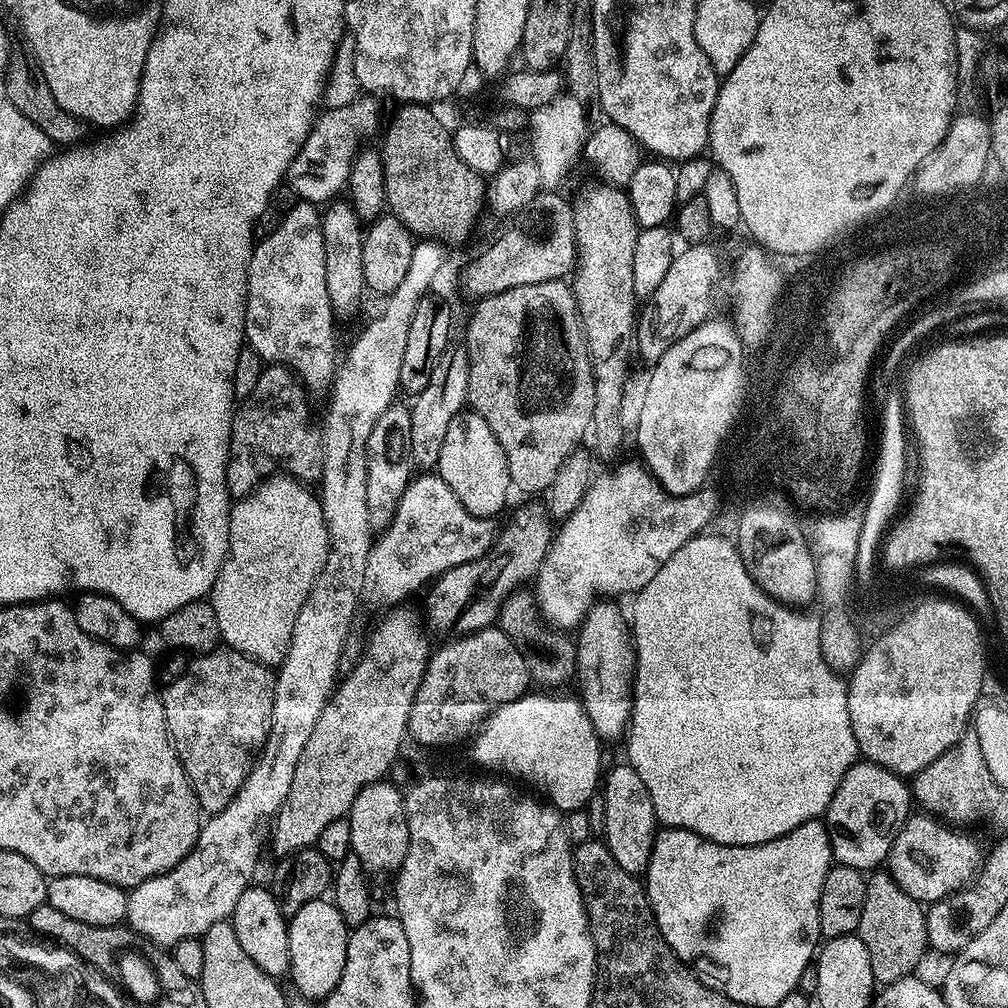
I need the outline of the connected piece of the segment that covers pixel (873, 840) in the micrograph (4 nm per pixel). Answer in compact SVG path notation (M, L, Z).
M852 764L838 790L834 790L834 798L826 813L833 861L861 870L879 869L887 861L894 838L908 821L913 808L914 797L900 774L877 764Z

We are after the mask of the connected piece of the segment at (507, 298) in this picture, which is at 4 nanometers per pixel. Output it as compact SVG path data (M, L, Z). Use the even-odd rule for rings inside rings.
M551 280L550 282L538 282L530 286L514 286L510 290L502 290L493 296L486 296L475 301L476 309L468 320L468 398L467 407L478 415L494 430L494 438L502 446L506 454L506 466L508 467L508 479L513 489L521 488L524 492L543 493L554 482L558 470L573 453L581 446L580 439L589 435L592 427L592 415L595 402L595 376L592 373L592 362L589 356L587 338L584 327L581 324L579 308L576 305L575 294L564 280Z

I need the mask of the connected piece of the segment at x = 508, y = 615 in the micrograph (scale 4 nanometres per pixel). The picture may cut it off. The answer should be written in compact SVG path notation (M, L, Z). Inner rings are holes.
M521 586L500 603L498 626L526 658L528 672L540 684L562 684L576 676L576 645L573 637L549 623L531 587Z

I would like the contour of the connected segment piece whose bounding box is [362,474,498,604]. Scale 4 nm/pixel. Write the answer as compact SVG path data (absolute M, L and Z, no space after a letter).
M439 474L412 478L397 502L392 520L384 533L377 535L366 558L365 601L372 604L396 604L403 596L412 596L420 587L431 585L436 577L454 566L474 562L492 549L498 537L495 519L475 516L458 502Z

